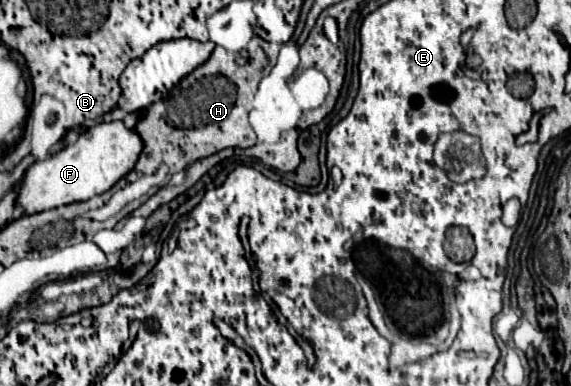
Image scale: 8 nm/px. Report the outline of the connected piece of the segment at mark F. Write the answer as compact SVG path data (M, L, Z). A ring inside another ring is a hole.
M123 121L97 123L95 127L89 127L87 131L83 131L71 147L65 147L63 151L55 153L45 163L35 161L27 169L17 189L19 191L17 205L23 207L27 215L31 215L59 205L85 201L93 195L105 193L135 167L143 147L145 145L141 137L137 137L137 131L127 129Z

